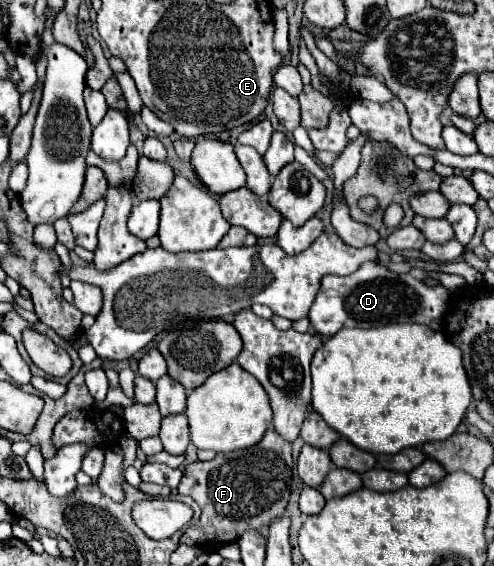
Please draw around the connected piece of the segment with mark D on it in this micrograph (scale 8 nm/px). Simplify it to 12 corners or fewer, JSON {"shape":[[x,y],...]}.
{"shape":[[369,262],[325,276],[309,320],[341,328],[439,330],[453,294]]}

